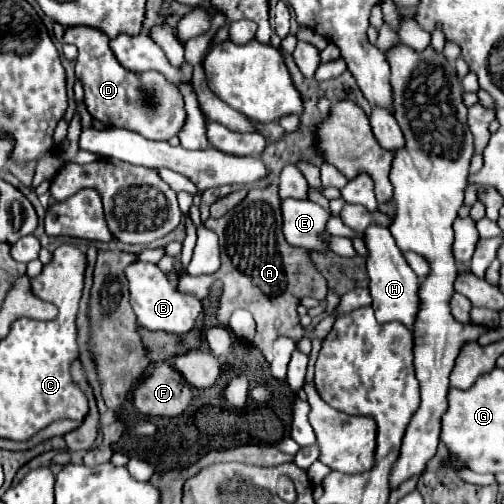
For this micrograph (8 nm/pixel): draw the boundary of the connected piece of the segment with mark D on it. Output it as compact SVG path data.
M75 26L67 28L63 36L65 44L75 44L79 50L75 76L83 82L85 88L85 106L93 118L107 126L135 130L149 140L169 142L169 138L177 136L187 120L183 94L179 88L169 82L161 72L129 72L125 70L115 54L109 48L109 38L101 30Z

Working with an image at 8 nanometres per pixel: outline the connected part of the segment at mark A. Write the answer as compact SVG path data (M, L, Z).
M273 184L263 190L249 190L249 194L245 188L231 192L219 198L211 206L211 216L217 220L209 218L203 222L205 228L213 230L219 236L219 246L221 246L223 266L219 272L215 272L215 276L223 278L223 292L219 298L217 320L219 324L225 326L229 324L233 310L237 308L249 310L257 322L257 334L253 338L253 346L263 352L268 362L272 361L271 344L279 334L285 334L295 342L303 338L305 328L301 326L297 316L297 306L301 298L311 294L327 296L325 278L313 268L305 250L287 244L279 220L275 220L281 214L281 198L277 190L279 188Z

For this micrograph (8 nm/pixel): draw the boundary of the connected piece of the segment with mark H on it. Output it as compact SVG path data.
M369 226L365 232L365 244L369 248L369 258L367 258L367 272L369 272L369 292L373 298L371 308L375 310L377 322L403 322L407 328L413 328L413 320L417 314L419 298L419 278L415 272L409 268L405 262L401 250L397 248L389 228L381 226Z

